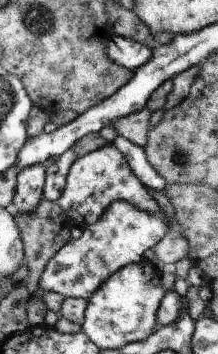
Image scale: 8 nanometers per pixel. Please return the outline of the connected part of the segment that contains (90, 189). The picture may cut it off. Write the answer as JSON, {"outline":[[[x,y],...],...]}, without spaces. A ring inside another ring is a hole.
{"outline":[[[108,143],[76,161],[67,176],[66,190],[56,203],[66,218],[74,220],[76,227],[84,230],[86,226],[99,222],[112,203],[120,201],[134,203],[136,208],[143,208],[144,211],[156,212],[161,209],[139,177],[132,172],[123,153],[113,143]]]}

